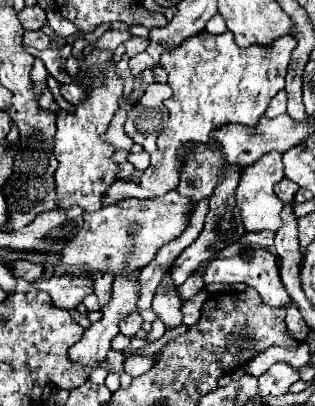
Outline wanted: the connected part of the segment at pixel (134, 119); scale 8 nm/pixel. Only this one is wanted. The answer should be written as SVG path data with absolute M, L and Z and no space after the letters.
M149 84L143 98L133 106L133 110L129 110L125 132L135 144L141 144L147 152L153 152L157 148L157 136L165 128L167 108L163 100L169 96L171 88L167 84Z

